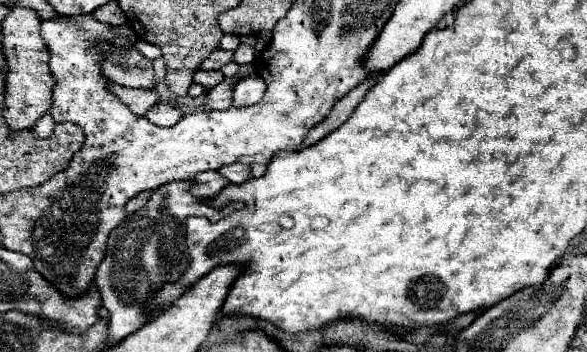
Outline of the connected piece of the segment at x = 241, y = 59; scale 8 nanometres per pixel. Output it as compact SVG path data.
M239 45L237 51L235 51L235 57L233 61L237 61L239 65L247 65L247 63L253 63L255 61L255 45Z

